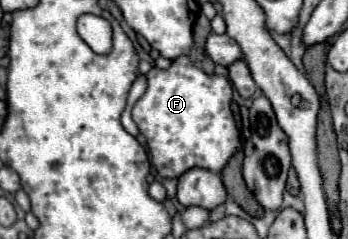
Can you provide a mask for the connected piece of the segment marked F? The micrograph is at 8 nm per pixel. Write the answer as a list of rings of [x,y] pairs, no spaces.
[[[183,55],[165,71],[153,67],[147,73],[147,81],[149,87],[145,95],[133,107],[133,121],[147,139],[157,173],[165,179],[177,179],[193,167],[221,173],[241,147],[241,137],[231,113],[233,89],[229,79],[203,73]]]

